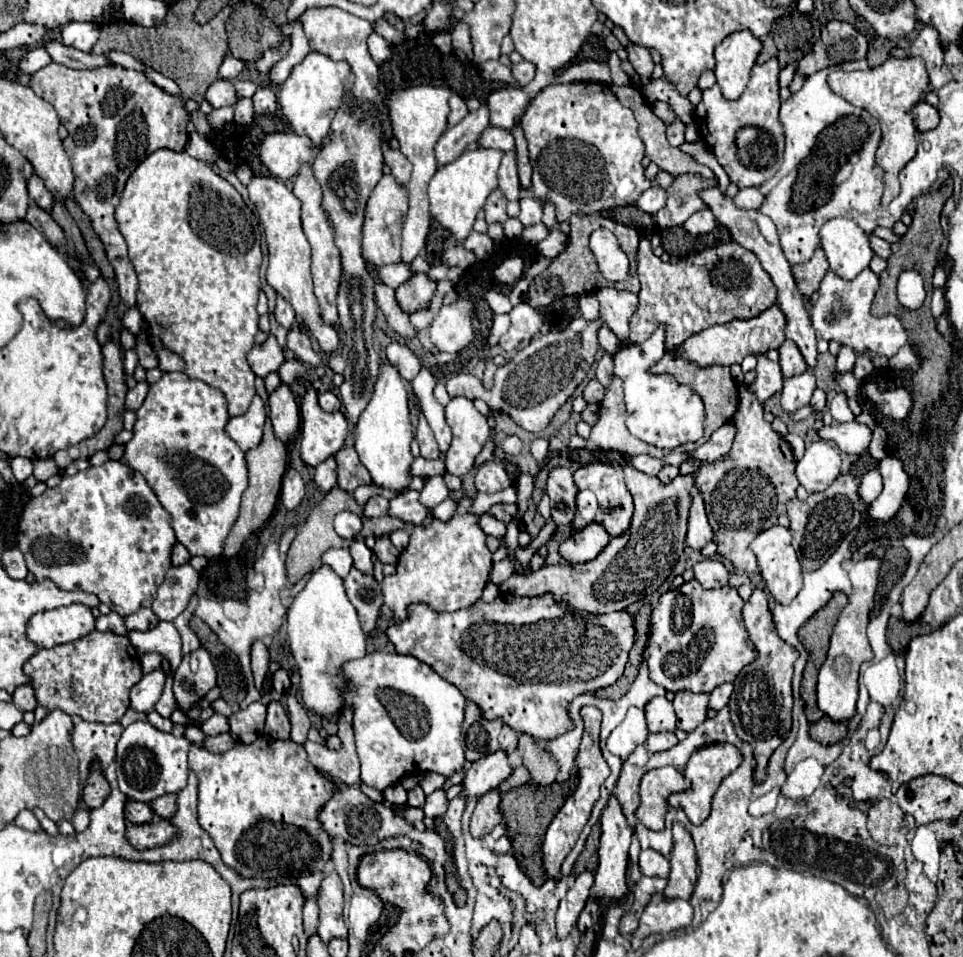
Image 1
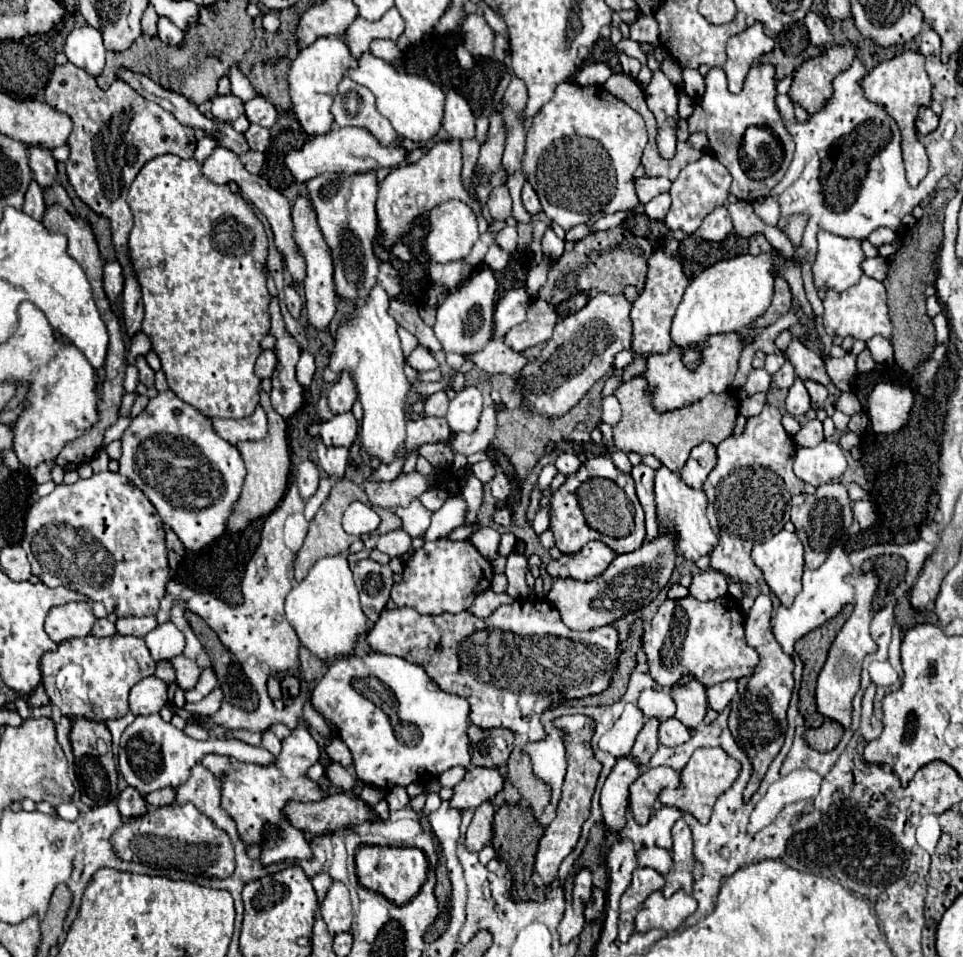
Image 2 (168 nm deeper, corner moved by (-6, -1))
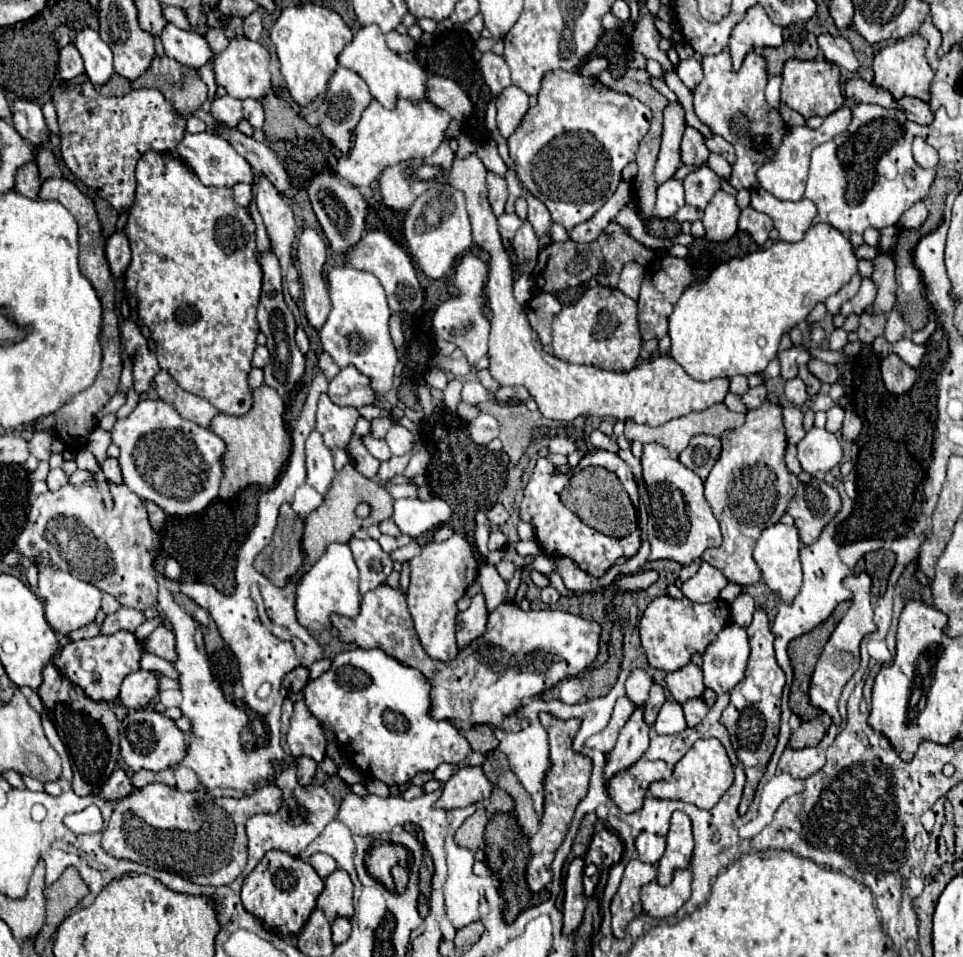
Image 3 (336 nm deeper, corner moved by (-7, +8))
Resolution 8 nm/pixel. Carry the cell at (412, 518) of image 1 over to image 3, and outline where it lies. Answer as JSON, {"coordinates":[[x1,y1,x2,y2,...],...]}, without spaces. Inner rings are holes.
{"coordinates":[[433,497,429,501,419,501,419,499,395,501,391,519,395,521,401,533,409,537,419,537,429,529,445,525,449,517,451,517,451,507,443,499]]}

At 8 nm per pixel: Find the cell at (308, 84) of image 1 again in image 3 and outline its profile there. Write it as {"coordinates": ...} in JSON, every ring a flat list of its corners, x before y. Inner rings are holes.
{"coordinates":[[303,1,301,5,285,7,281,11,281,15,271,27,271,41,277,49,285,89,289,91,295,105,303,107,325,93,329,77,337,67,337,55,351,39,353,33,343,21,343,17,323,5]]}

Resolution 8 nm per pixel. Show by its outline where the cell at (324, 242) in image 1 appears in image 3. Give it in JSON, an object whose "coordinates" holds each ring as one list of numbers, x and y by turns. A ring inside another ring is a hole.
{"coordinates":[[305,229,299,237,297,259,303,283,303,307,309,325,319,331,331,311,331,301,327,297,327,285,321,273,325,263,325,243,313,229]]}

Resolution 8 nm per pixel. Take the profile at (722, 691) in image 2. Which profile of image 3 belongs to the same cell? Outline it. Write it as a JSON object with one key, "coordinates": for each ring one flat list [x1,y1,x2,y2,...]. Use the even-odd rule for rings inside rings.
{"coordinates":[[727,625,703,653,705,687,717,695,731,691,745,673,749,659,747,631,739,625]]}

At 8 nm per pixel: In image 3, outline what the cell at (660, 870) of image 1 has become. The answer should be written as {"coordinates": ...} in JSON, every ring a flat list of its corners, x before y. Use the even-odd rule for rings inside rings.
{"coordinates":[[643,831,635,839,635,847,637,847,637,853,639,853,641,861,647,861,647,863,655,865,661,859,661,855,665,853,665,837]]}

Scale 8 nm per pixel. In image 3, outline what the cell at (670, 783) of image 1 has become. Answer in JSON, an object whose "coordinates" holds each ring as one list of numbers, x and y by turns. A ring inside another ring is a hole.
{"coordinates":[[635,761,631,767,619,771,607,781,609,799,623,811,639,811,645,791,653,781,671,779,671,769,665,761]]}

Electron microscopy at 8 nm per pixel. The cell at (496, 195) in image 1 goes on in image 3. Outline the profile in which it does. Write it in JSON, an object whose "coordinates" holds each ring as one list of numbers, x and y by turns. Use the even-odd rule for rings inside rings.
{"coordinates":[[495,173,487,175,487,199,493,209,493,213,499,217,505,213,505,203,507,203,507,183,505,179,497,177]]}

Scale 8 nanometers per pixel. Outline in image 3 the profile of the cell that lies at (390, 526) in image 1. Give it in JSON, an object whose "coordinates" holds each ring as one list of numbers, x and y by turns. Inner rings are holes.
{"coordinates":[[347,463,333,479,325,501,319,509,315,509,313,513,307,515,305,519,305,533,303,533,303,549,307,553,307,565,313,565,315,561,319,561,319,557,323,555,323,549,327,549,327,545,331,543,349,543,349,539,353,537,353,533,361,527,369,527,369,525,379,525,381,521,389,519,393,513,393,497,387,493,387,489,383,485,379,485,379,481,375,479,367,479,363,477,355,465],[359,503,367,503,371,507,371,515,369,517,357,517,355,515,355,507]]}

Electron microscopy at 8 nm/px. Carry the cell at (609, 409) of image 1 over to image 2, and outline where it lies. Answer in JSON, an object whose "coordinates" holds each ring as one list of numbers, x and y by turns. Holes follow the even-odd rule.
{"coordinates":[[640,374,630,382,620,384,614,394,622,406,622,418,618,424,612,426,612,444,626,454,628,452,636,452,640,456,652,454,660,458,662,464,674,472,680,472,694,446,706,440,716,446,732,434,740,404,734,392,726,390,722,394,708,394,706,398,692,402,690,406,682,406,682,410,670,410,666,414,658,414,658,410,654,410,652,406,652,390,648,388,644,374]]}

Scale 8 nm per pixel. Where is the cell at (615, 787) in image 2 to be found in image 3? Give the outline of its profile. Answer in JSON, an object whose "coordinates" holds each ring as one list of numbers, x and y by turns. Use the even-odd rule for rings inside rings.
{"coordinates":[[637,707,629,721,623,725,617,737,615,749,609,753,605,765,605,779,611,779,615,773,633,765,649,747,651,727,643,721,643,707]]}

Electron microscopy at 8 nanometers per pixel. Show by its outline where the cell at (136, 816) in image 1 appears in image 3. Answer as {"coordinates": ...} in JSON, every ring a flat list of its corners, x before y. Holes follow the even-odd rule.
{"coordinates":[[115,769,111,777,101,785,101,795,109,801,119,801,131,793,131,781,123,769]]}

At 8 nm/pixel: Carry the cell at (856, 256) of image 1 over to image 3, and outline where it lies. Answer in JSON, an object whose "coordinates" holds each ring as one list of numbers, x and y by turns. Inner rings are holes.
{"coordinates":[[825,223,813,225,799,243,777,241,769,249,759,249,743,259,731,259,719,265,703,283,697,281,683,291,673,315,669,317,673,341,669,353,697,381,761,373,769,361,777,357,781,337,805,321,817,303,823,303,829,295,835,295,841,287,845,287,855,273,857,257,853,255,851,241]]}

